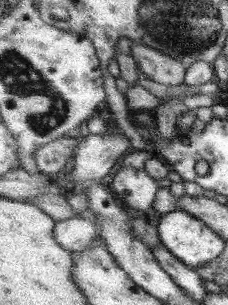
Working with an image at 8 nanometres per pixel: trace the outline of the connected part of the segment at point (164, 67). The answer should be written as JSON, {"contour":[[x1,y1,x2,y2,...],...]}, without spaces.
{"contour":[[143,42,134,45,134,56,143,72,160,84,184,85,188,68,182,60,172,58,172,55,156,50]]}

